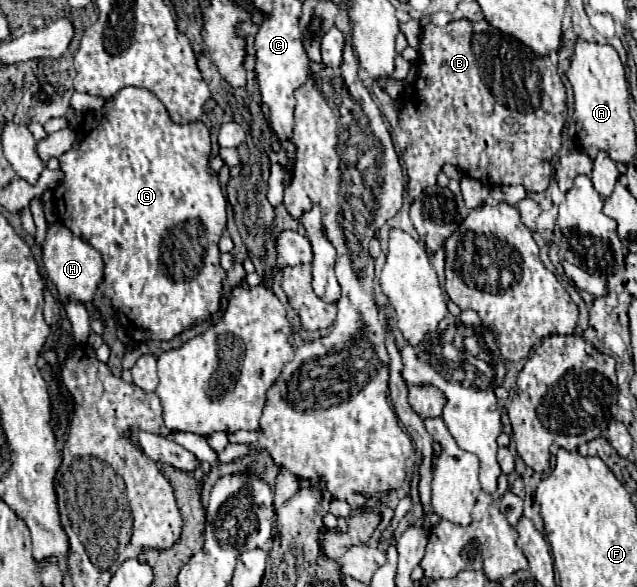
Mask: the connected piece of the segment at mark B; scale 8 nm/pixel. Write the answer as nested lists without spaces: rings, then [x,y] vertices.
[[[458,19],[458,21],[450,21],[446,27],[434,27],[434,25],[426,25],[422,29],[422,39],[420,39],[420,59],[416,63],[418,67],[418,77],[414,81],[414,107],[404,107],[402,115],[400,115],[400,127],[402,131],[408,133],[410,145],[404,151],[404,167],[408,171],[408,195],[412,199],[416,199],[422,189],[430,187],[436,183],[436,175],[442,169],[444,163],[452,163],[456,165],[464,175],[478,179],[480,183],[484,183],[486,187],[494,187],[494,185],[524,185],[526,191],[536,193],[536,191],[544,191],[550,183],[552,177],[552,169],[550,169],[550,161],[554,157],[554,153],[560,149],[560,137],[562,137],[562,127],[564,121],[568,117],[566,113],[566,91],[564,85],[558,77],[556,65],[550,61],[550,57],[538,57],[530,47],[526,47],[524,43],[520,43],[518,39],[514,39],[512,35],[506,35],[494,27],[490,27],[488,23],[472,23],[468,19]]]

